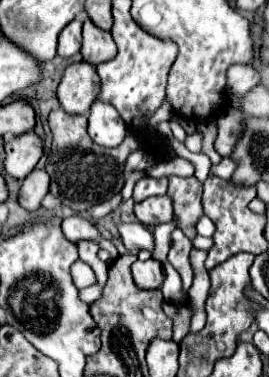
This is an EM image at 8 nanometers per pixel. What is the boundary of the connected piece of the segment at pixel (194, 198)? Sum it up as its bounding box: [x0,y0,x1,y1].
[168,177,202,241]

